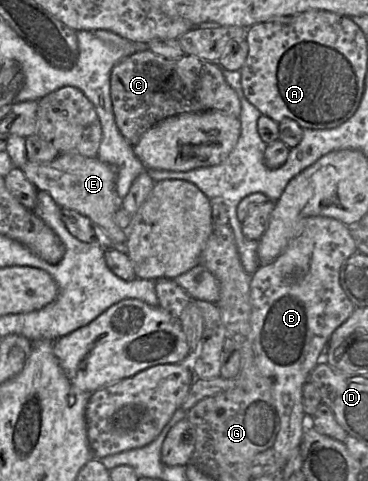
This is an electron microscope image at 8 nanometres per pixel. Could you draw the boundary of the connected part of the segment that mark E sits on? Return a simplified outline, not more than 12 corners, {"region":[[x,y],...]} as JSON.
{"region":[[64,153],[20,169],[60,207],[87,216],[124,248],[114,214],[117,168]]}

